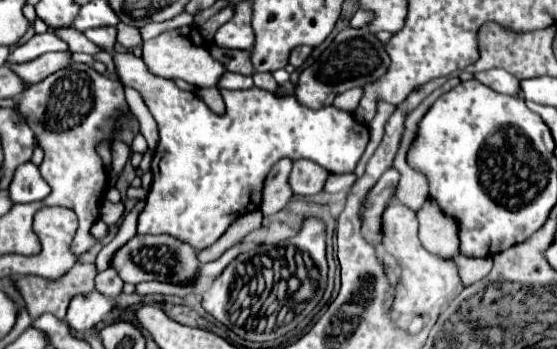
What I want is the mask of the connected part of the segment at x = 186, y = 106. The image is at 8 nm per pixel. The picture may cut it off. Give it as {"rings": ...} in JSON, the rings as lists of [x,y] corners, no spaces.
{"rings":[[[113,26],[95,28],[95,30],[87,30],[85,36],[101,50],[113,56],[119,82],[141,92],[149,112],[153,114],[159,126],[159,144],[155,150],[157,154],[153,154],[151,160],[153,184],[147,196],[147,206],[139,216],[139,224],[137,224],[139,234],[171,234],[171,236],[179,236],[179,240],[189,240],[189,244],[195,244],[197,250],[203,250],[211,246],[237,216],[259,208],[263,180],[277,160],[309,158],[319,166],[323,166],[327,172],[339,172],[339,174],[353,172],[355,164],[369,142],[367,126],[359,124],[351,112],[337,110],[335,106],[327,106],[319,110],[301,108],[295,96],[277,98],[261,88],[223,90],[227,112],[223,116],[217,116],[207,108],[207,104],[201,98],[197,98],[195,92],[185,92],[177,88],[173,80],[165,80],[163,76],[151,74],[142,58],[135,57],[132,52],[125,54],[115,52],[117,28]]]}

